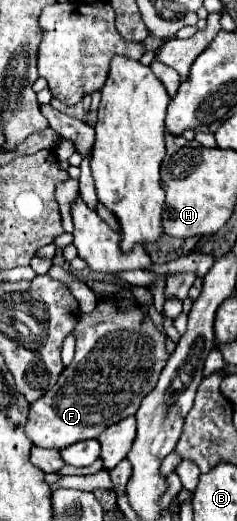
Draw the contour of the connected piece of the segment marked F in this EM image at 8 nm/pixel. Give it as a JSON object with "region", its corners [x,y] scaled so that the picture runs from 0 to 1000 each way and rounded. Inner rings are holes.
{"region":[[[435,572],[409,580],[401,595],[376,603],[342,603],[333,622],[308,630],[316,645],[316,687],[308,695],[257,714],[241,737],[190,752],[181,764],[148,768],[122,787],[105,833],[148,856],[173,860],[232,860],[266,864],[291,852],[333,845],[409,841],[435,821],[494,814],[502,806],[561,798],[595,775],[595,768],[654,745],[671,714],[705,695],[705,645],[646,622],[629,607],[603,607],[603,591],[553,587],[511,595],[494,572]]]}

